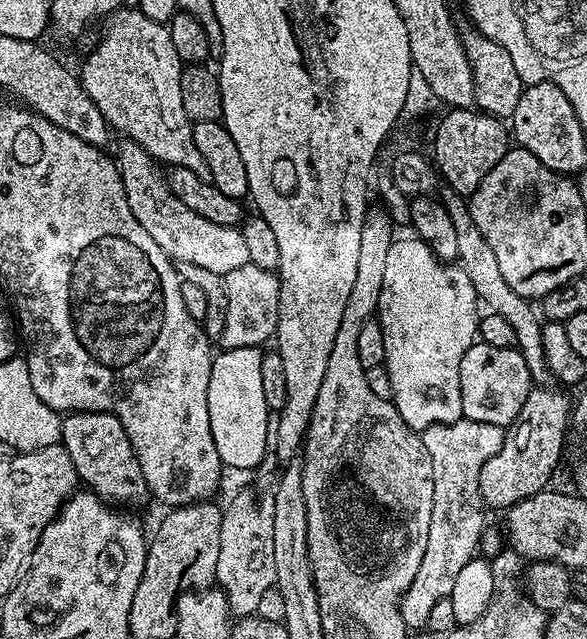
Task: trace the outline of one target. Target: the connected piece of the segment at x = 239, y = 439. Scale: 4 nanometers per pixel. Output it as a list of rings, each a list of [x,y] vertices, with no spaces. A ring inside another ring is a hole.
[[[224,348],[212,357],[210,386],[208,387],[208,409],[210,430],[214,446],[218,446],[218,458],[225,469],[256,468],[270,452],[270,413],[262,391],[262,358],[264,352],[255,348]]]

